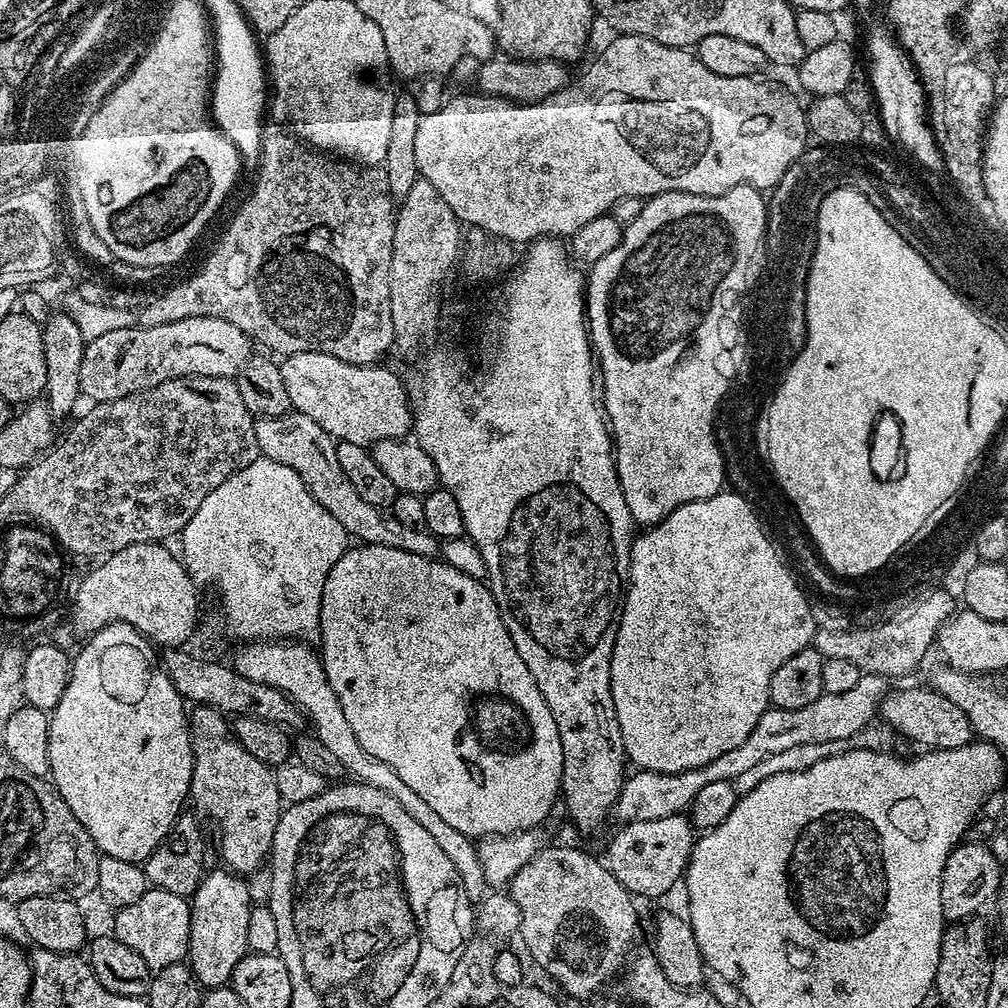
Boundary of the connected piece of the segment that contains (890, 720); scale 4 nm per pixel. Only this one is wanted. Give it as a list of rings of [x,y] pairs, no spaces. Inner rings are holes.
[[[935,687],[928,688],[900,688],[889,691],[878,705],[878,716],[885,720],[894,731],[916,744],[924,744],[925,749],[935,750],[937,748],[957,748],[973,743],[974,733],[966,714],[950,702]]]

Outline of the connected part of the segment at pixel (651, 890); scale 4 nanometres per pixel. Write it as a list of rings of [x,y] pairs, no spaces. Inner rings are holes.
[[[687,815],[654,818],[654,822],[630,822],[620,824],[617,829],[608,844],[606,867],[633,897],[664,896],[681,883],[694,843],[694,829]]]

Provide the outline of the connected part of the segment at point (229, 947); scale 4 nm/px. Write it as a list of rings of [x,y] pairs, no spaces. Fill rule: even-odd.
[[[231,870],[219,871],[209,871],[190,898],[192,913],[186,960],[204,990],[225,987],[232,979],[234,966],[250,951],[247,934],[253,905],[248,902],[248,884],[244,881],[247,879]]]

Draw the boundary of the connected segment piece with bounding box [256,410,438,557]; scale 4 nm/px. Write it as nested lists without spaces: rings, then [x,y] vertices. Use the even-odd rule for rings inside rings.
[[[289,410],[280,416],[261,416],[256,420],[256,437],[260,447],[260,456],[266,460],[282,462],[282,466],[290,466],[302,478],[302,482],[310,490],[310,494],[319,504],[326,506],[338,522],[347,530],[349,537],[365,544],[378,546],[394,546],[398,550],[406,550],[410,554],[422,554],[435,557],[438,541],[431,532],[410,526],[402,526],[387,511],[370,506],[370,502],[362,502],[354,486],[342,474],[342,466],[338,466],[336,453],[337,441],[314,418],[306,418],[306,414]]]

